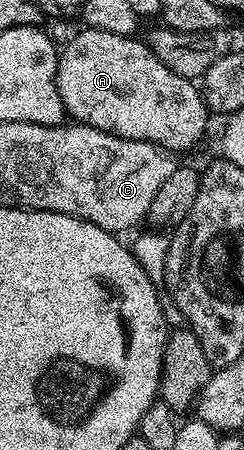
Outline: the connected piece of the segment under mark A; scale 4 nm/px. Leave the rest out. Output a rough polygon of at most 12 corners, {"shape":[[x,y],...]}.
{"shape":[[82,28],[63,111],[117,138],[188,150],[201,89],[145,41]]}

